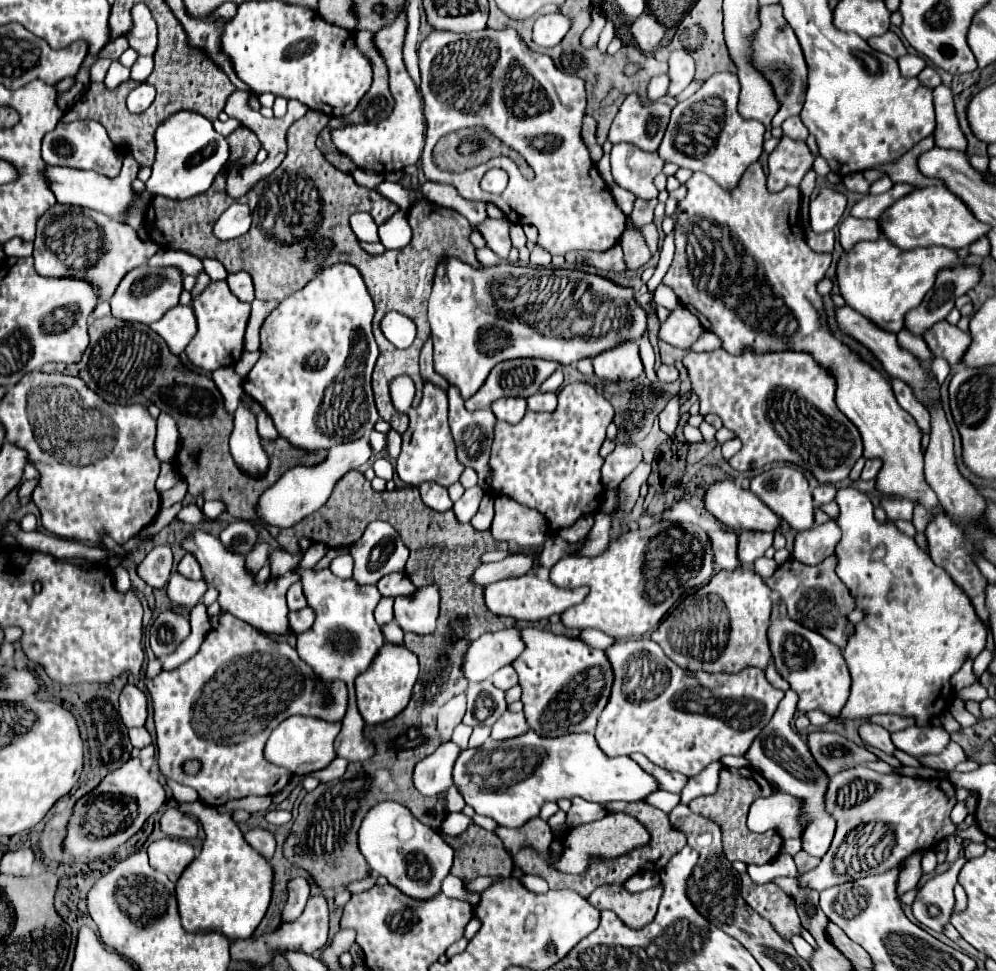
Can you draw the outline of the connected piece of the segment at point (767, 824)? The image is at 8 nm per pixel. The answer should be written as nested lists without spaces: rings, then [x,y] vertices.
[[[775,791],[769,797],[759,797],[753,801],[747,827],[755,833],[775,829],[783,839],[800,838],[805,829],[801,821],[803,807],[803,799]]]

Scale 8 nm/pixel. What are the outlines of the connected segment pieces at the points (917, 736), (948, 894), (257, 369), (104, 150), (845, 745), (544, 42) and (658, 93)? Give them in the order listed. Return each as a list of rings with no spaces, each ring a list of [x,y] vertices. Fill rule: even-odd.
[[[907,727],[903,731],[891,733],[891,739],[895,741],[895,747],[905,751],[911,757],[923,757],[923,755],[939,755],[949,745],[949,733],[941,727]]]
[[[959,857],[949,871],[933,875],[919,887],[917,897],[913,901],[913,915],[925,927],[941,931],[943,925],[949,921],[955,903],[953,887],[957,883],[957,873],[963,863],[965,859]]]
[[[339,263],[323,269],[301,291],[281,301],[263,321],[261,357],[245,377],[243,391],[269,413],[279,435],[293,447],[331,449],[339,443],[367,439],[373,431],[379,419],[371,391],[371,373],[379,355],[371,333],[373,313],[375,307],[361,273],[353,265]],[[345,369],[353,373],[333,385]]]
[[[73,121],[73,123],[59,123],[53,131],[43,137],[43,161],[47,165],[67,165],[77,169],[91,169],[109,178],[115,178],[121,171],[123,153],[115,151],[105,127],[97,121]]]
[[[825,731],[809,733],[807,747],[817,765],[827,773],[827,777],[855,765],[877,761],[877,757],[871,751],[855,745],[853,741],[837,733],[825,733]]]
[[[561,13],[543,15],[535,21],[533,41],[539,47],[555,47],[563,39],[563,35],[567,33],[569,27],[571,27],[571,21],[567,17],[563,17]]]
[[[657,75],[649,81],[647,85],[647,99],[649,101],[657,101],[667,93],[667,85],[669,85],[669,77],[667,75]]]

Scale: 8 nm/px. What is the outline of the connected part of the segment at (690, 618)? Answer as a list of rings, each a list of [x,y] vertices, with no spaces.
[[[743,565],[733,571],[721,569],[707,585],[687,595],[653,631],[651,639],[687,671],[737,673],[749,665],[765,669],[771,657],[767,639],[771,607],[771,589],[759,573]]]

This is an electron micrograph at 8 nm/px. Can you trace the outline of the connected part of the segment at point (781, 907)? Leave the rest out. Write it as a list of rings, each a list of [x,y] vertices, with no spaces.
[[[746,872],[741,873],[740,893],[746,903],[767,919],[773,929],[789,941],[793,935],[801,935],[801,921],[797,917],[794,900],[775,883],[754,884]]]

